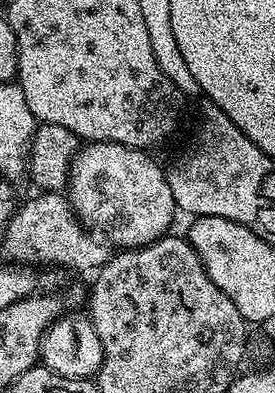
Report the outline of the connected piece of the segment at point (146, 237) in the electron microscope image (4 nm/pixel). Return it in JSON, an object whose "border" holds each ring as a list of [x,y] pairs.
{"border":[[[87,142],[79,146],[77,155],[70,162],[68,198],[71,209],[87,228],[101,233],[115,248],[146,247],[171,230],[170,222],[176,216],[172,189],[168,189],[166,171],[158,168],[157,161],[150,155],[153,154],[119,143]]]}

